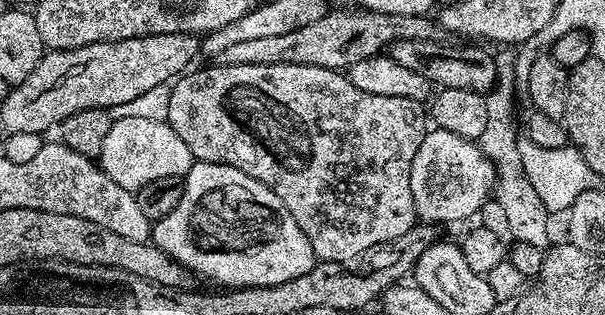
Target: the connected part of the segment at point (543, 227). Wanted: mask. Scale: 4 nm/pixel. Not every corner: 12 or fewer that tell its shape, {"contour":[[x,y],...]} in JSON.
{"contour":[[496,55],[481,151],[516,241],[550,245],[551,211],[523,172],[517,62]]}

